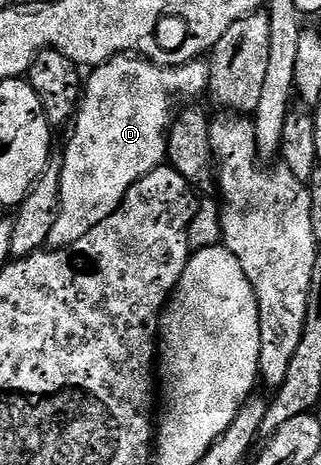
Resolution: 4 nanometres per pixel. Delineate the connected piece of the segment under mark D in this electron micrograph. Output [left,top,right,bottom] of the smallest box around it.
[49,56,209,248]

